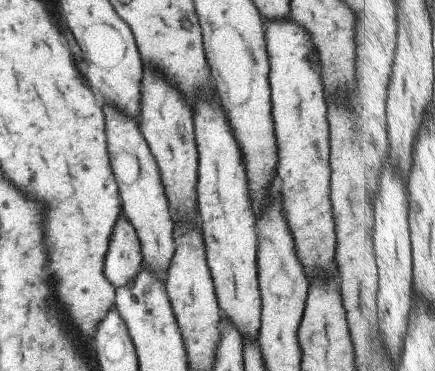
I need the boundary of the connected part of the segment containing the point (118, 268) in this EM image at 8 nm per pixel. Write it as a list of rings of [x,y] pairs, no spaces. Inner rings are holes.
[[[119,214],[109,236],[103,274],[113,286],[120,287],[133,280],[141,267],[141,249],[135,230],[127,219]]]

